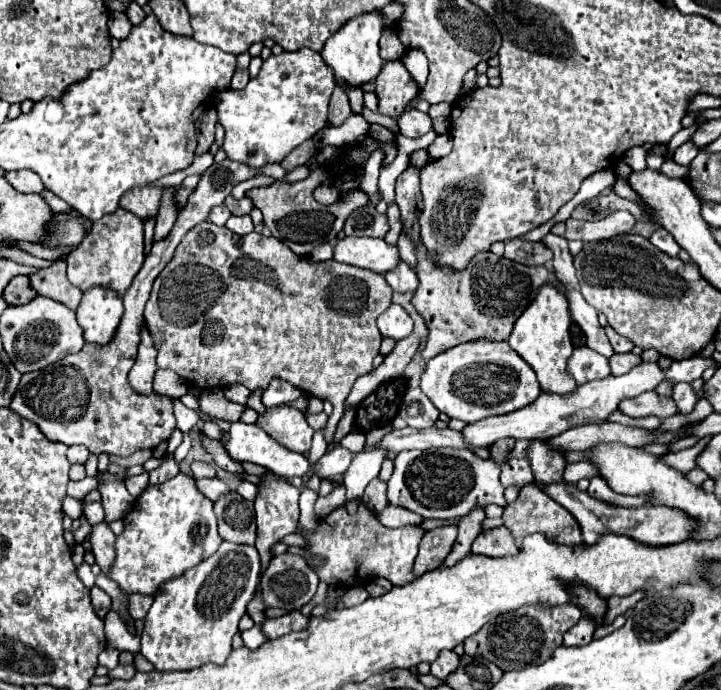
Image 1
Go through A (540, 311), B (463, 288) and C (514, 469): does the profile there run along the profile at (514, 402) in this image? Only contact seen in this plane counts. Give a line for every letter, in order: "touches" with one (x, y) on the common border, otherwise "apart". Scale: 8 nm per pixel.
A: touches (526, 363)
B: touches (467, 341)
C: apart

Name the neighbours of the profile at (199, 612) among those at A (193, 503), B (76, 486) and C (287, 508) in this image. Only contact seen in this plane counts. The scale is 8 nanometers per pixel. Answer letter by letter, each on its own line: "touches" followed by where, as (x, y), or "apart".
A: touches (188, 569)
B: apart
C: touches (259, 556)

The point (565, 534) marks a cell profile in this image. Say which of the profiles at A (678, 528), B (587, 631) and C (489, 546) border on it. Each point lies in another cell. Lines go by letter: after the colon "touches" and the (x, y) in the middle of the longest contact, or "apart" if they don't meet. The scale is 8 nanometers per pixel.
A: touches (565, 509)
B: apart
C: touches (510, 533)

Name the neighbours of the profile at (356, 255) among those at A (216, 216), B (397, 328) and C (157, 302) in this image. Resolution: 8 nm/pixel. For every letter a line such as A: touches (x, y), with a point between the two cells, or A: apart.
A: apart
B: apart
C: touches (358, 265)

